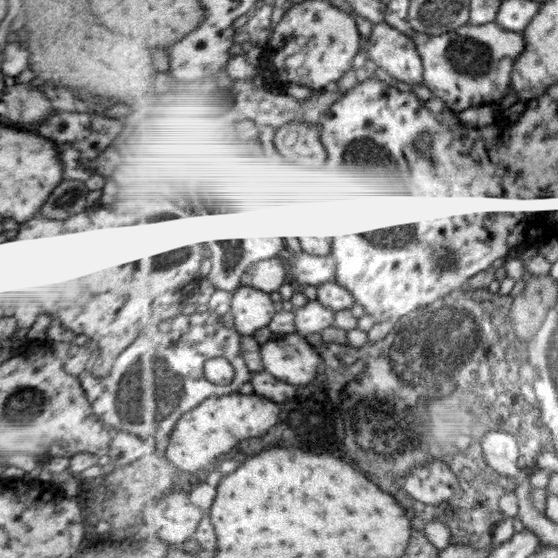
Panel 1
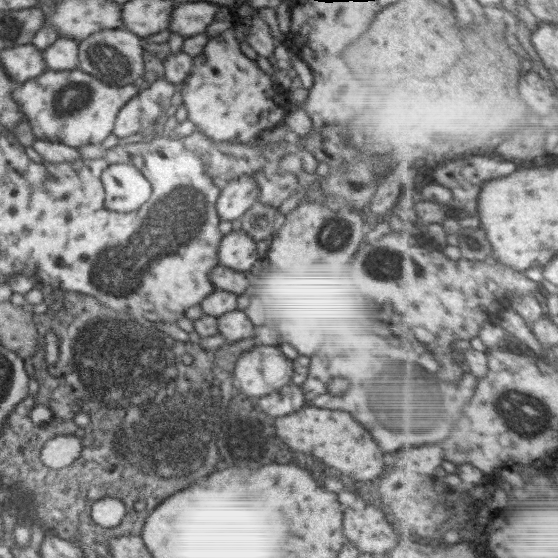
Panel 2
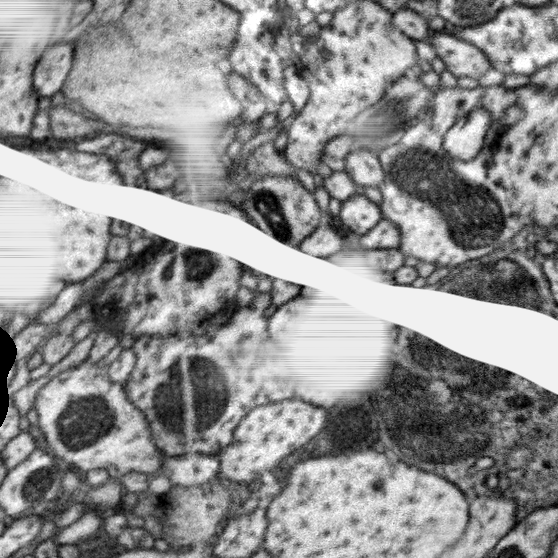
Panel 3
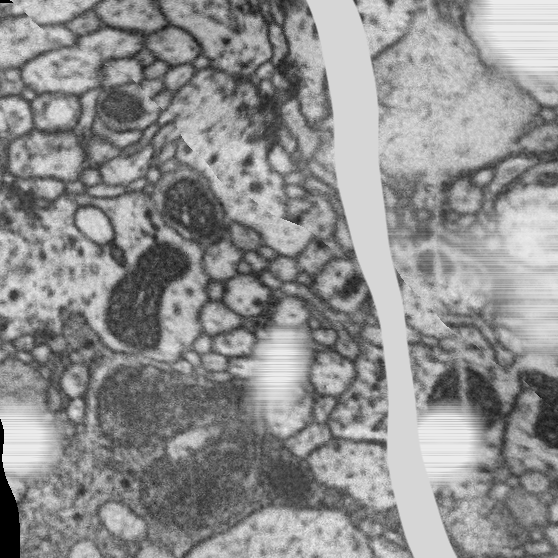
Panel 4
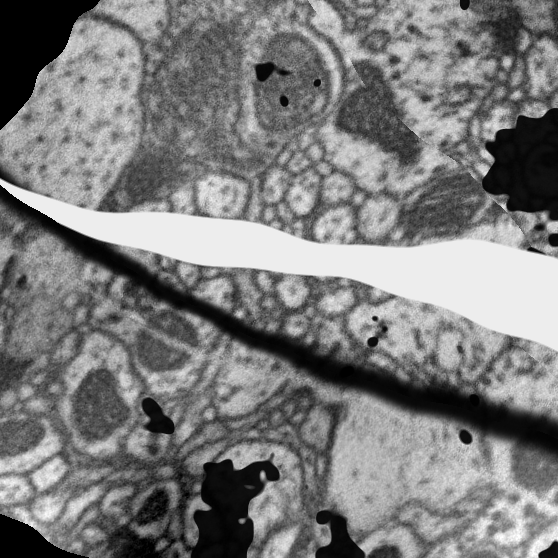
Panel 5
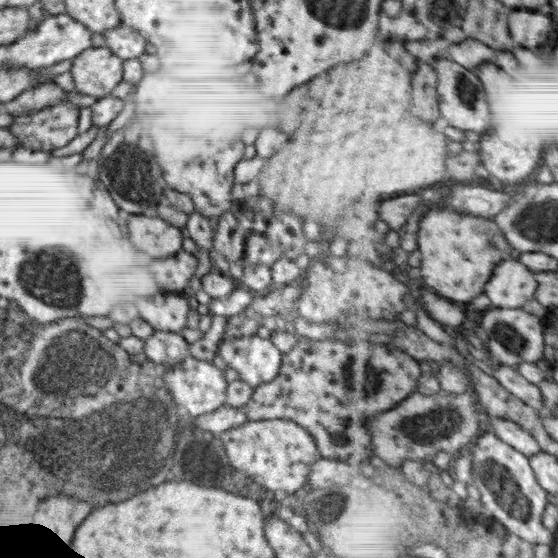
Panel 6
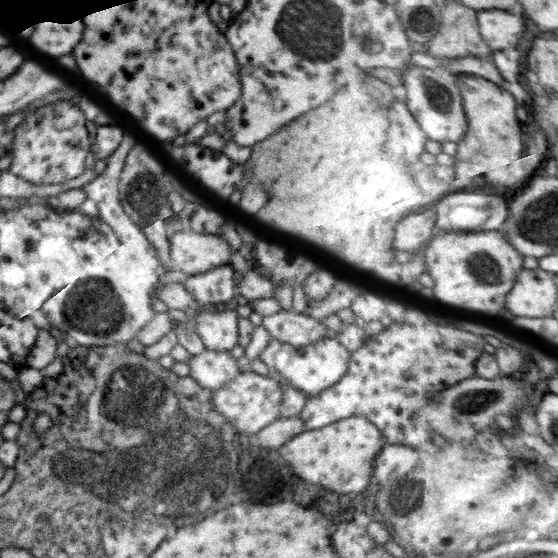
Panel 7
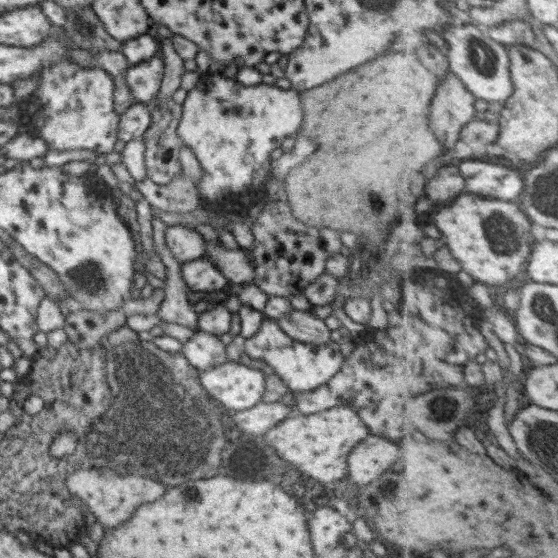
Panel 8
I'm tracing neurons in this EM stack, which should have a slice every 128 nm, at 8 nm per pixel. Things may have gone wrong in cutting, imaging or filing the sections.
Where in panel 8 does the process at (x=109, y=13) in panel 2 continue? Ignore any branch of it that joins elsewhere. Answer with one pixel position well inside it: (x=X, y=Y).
(x=26, y=27)

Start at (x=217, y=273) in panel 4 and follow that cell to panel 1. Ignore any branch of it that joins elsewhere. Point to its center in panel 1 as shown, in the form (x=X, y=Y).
(x=299, y=144)

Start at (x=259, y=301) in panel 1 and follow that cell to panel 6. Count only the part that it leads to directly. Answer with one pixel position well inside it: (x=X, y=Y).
(x=255, y=361)

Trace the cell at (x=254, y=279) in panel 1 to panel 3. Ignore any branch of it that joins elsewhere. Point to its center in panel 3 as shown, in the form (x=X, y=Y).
(x=326, y=241)

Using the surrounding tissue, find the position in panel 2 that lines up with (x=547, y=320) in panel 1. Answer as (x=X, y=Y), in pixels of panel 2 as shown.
(x=7, y=337)

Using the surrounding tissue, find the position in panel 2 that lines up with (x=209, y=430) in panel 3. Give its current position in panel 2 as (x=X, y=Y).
(x=387, y=425)

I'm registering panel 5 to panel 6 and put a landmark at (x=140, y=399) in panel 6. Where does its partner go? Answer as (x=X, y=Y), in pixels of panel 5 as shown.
(x=232, y=131)

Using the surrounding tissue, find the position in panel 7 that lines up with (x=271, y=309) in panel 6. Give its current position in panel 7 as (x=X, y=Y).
(x=326, y=301)

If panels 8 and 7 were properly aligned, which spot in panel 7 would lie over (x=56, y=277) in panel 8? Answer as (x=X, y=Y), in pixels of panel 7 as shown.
(x=58, y=311)

